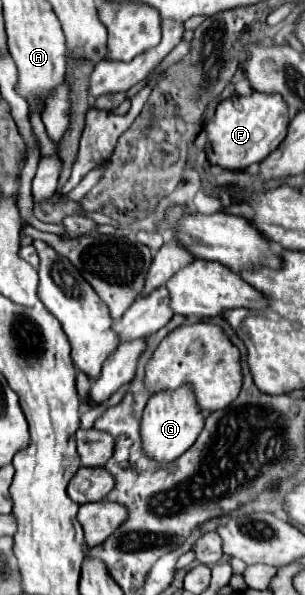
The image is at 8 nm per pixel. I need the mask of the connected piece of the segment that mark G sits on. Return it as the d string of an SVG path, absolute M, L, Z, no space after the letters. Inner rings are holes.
M180 388L180 392L160 392L160 396L150 396L140 424L142 450L148 458L158 464L170 464L180 458L198 438L200 428L204 426L204 416L196 404L192 404L192 396Z

